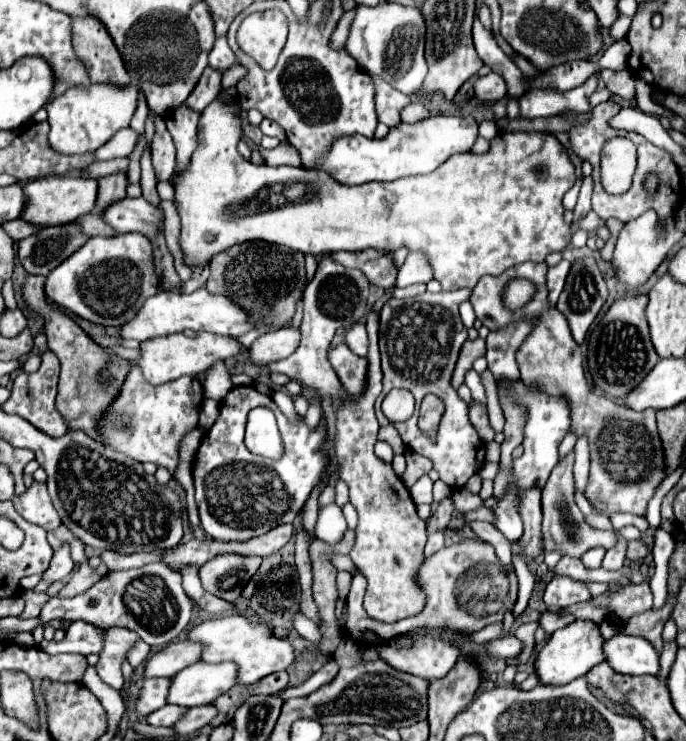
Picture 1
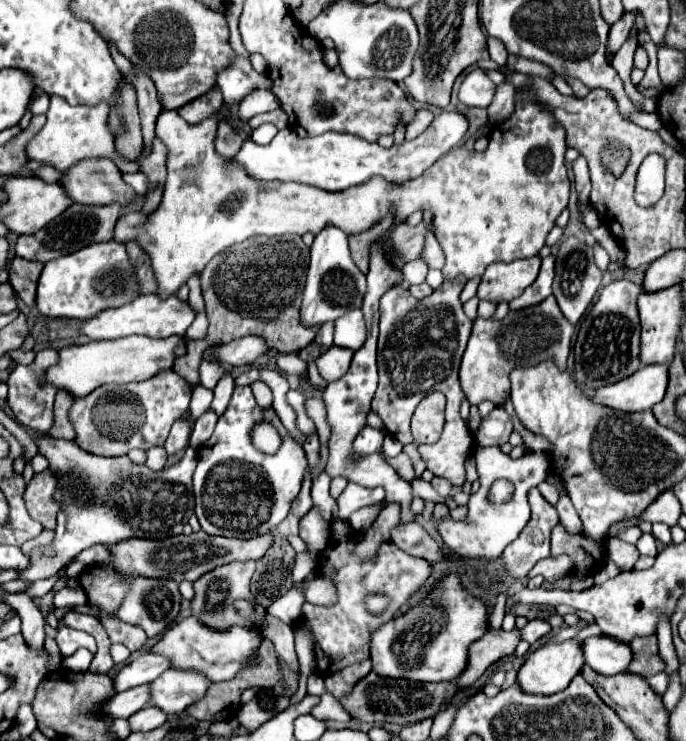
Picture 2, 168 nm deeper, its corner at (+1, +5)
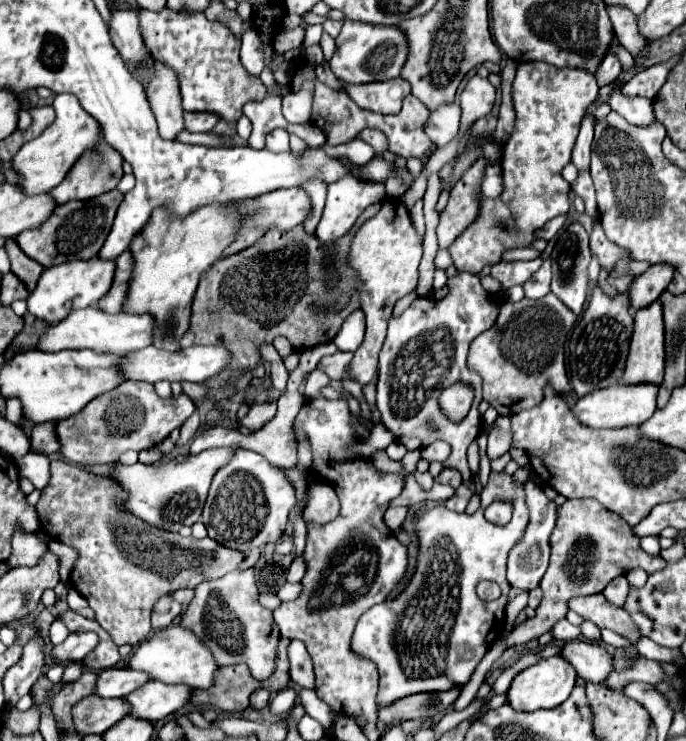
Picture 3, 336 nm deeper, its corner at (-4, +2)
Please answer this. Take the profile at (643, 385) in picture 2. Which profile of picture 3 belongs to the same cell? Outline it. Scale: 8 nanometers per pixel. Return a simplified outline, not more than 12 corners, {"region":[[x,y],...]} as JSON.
{"region":[[611,386],[571,412],[589,428],[639,426],[655,412],[657,386]]}

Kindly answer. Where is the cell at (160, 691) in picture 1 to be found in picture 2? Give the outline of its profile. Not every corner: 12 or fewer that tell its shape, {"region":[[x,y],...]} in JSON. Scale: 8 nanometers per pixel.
{"region":[[150,685],[116,693],[104,713],[128,719],[152,701]]}

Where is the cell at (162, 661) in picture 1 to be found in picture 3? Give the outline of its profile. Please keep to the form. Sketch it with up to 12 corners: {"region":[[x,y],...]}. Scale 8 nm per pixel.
{"region":[[127,666],[99,672],[95,694],[123,698],[147,678]]}

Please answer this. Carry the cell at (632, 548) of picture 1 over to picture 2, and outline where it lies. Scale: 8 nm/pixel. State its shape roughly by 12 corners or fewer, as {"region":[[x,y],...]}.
{"region":[[610,537],[606,551],[622,571],[640,557],[636,545]]}

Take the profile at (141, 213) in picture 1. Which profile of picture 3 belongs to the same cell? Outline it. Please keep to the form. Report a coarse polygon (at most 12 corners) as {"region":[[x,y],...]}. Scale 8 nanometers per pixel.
{"region":[[101,136],[65,180],[49,192],[55,204],[113,190],[123,156]]}

